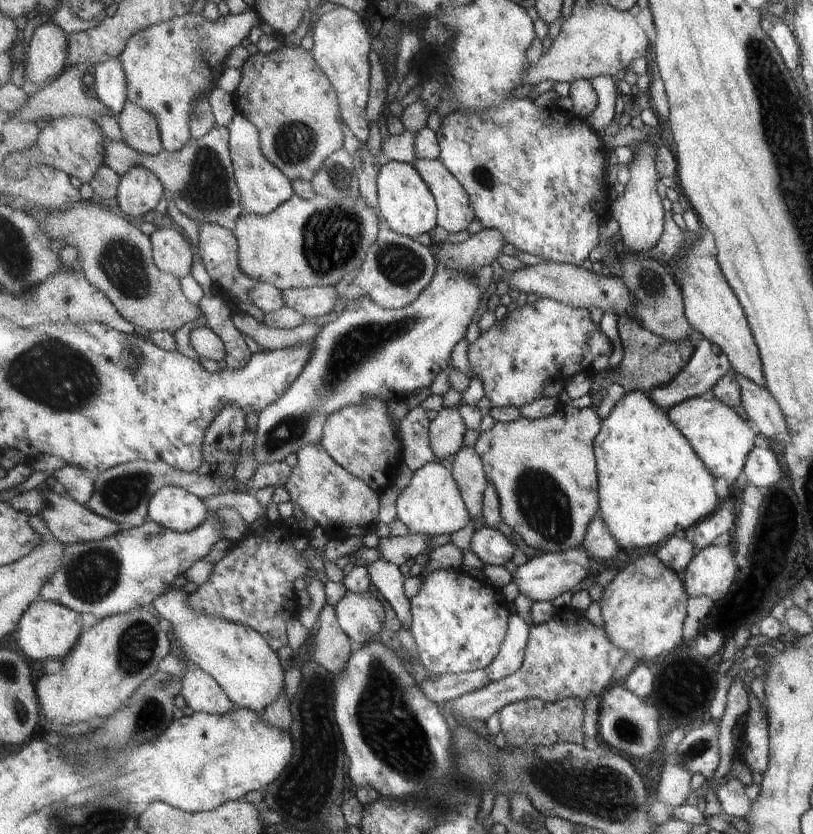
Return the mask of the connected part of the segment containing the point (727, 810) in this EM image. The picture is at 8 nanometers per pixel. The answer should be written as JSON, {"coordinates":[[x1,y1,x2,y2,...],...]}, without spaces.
{"coordinates":[[728,778,726,782,716,785,715,796,719,801,720,811,729,816,745,818,751,806,744,785,737,778]]}

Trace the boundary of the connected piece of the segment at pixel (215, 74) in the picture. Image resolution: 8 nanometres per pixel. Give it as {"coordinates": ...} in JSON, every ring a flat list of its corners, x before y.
{"coordinates":[[253,6,247,7,238,15,220,16,216,21,211,21,202,12,190,12,161,24,155,24,134,34,127,42,125,50,119,56,125,74,127,75,128,100,146,108,158,120,159,132,165,149,175,152,183,150,192,139,191,114,195,108,195,102,201,98,209,98,215,89,216,82,226,68,225,58,235,48,246,45,247,36,255,26,263,22,259,13]]}

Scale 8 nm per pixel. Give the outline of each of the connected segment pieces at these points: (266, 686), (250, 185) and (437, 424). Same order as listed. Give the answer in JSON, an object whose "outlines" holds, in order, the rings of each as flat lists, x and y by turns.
{"outlines":[[[185,590,168,591,153,606,173,626,172,636,179,652,210,674,235,705,262,715,275,704,285,688,285,671,278,652,271,648,266,637,246,624,197,612]],[[238,112,229,128,230,150,236,180,242,193,242,204,248,212,270,215,296,194,293,182,275,164,267,160,266,154,263,153,262,137,259,136,259,130,251,120,247,120,247,117]],[[442,408,433,415,429,442,435,452,437,462,449,464,463,448,463,438,467,432,465,420,459,408]]]}

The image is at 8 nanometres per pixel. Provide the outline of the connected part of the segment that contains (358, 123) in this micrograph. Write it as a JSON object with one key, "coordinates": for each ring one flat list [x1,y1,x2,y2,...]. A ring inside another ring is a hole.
{"coordinates":[[335,3,329,12,321,12,311,34,315,42,312,54,338,92,344,124,363,144,367,143,370,137,367,105,371,90,373,44,365,17,355,9]]}

